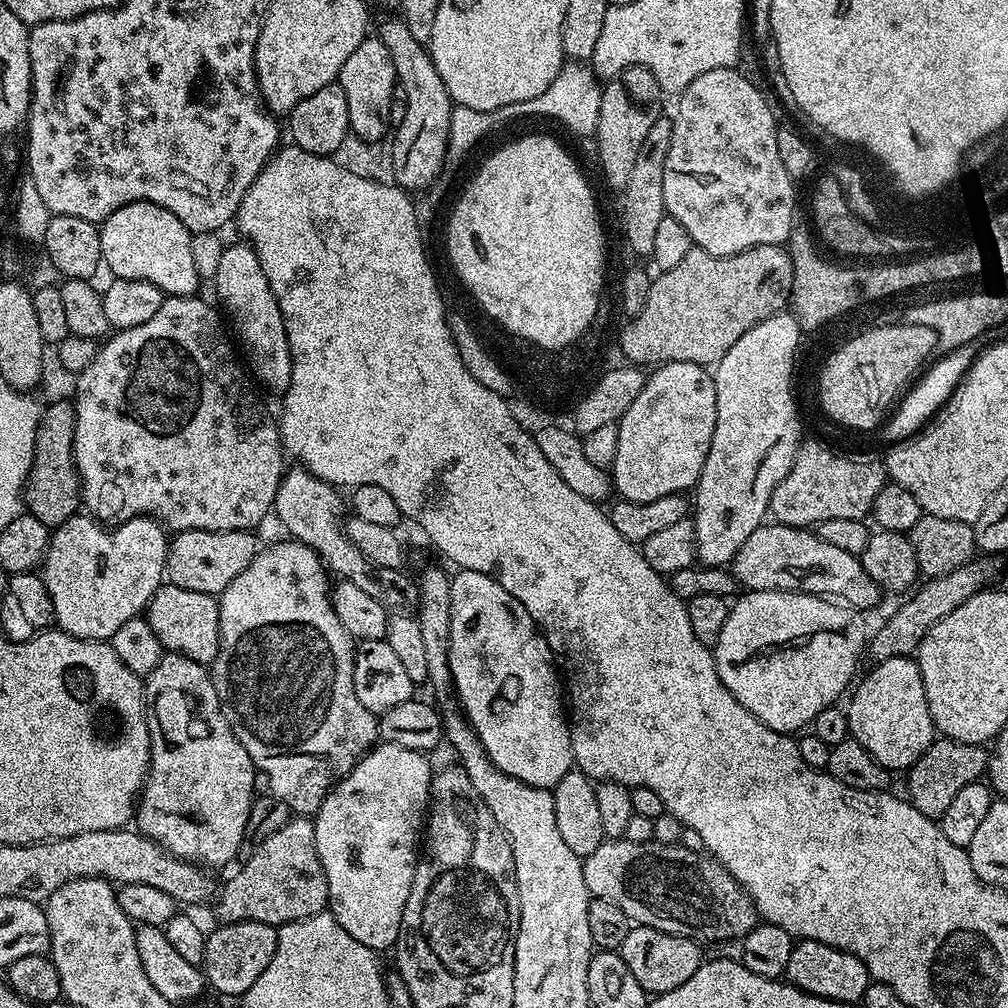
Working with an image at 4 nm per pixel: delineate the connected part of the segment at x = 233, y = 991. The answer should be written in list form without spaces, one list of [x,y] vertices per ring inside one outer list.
[[[238,922],[237,924],[220,924],[213,932],[205,935],[206,950],[202,971],[209,989],[221,992],[224,996],[243,997],[245,992],[258,982],[258,974],[270,966],[276,949],[276,928],[262,922]]]

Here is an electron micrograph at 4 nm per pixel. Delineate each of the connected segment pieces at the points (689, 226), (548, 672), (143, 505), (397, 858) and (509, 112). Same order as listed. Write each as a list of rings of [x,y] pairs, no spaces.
[[[736,68],[709,70],[679,93],[680,105],[672,116],[666,170],[662,170],[664,210],[682,222],[695,247],[715,256],[733,256],[767,244],[787,245],[797,219],[794,177],[786,174],[786,166],[778,158],[778,121],[768,99],[765,93],[750,86]]]
[[[460,570],[452,576],[450,630],[450,670],[454,692],[459,707],[492,764],[530,786],[549,790],[555,788],[557,782],[574,768],[572,730],[566,715],[562,676],[556,673],[557,661],[544,641],[544,635],[530,618],[526,606],[522,606],[522,602],[518,602],[510,590],[502,590],[500,583],[492,576],[478,570]]]
[[[199,295],[168,296],[162,302],[162,306],[158,306],[158,314],[154,314],[154,318],[150,318],[150,322],[142,322],[142,326],[113,331],[99,345],[96,357],[92,359],[90,366],[86,366],[86,370],[82,370],[75,377],[76,421],[74,422],[72,457],[76,459],[76,469],[80,475],[80,495],[83,507],[97,521],[112,520],[113,525],[118,525],[123,524],[125,520],[134,519],[135,516],[150,516],[153,520],[159,520],[165,529],[171,530],[173,533],[186,530],[247,532],[256,530],[256,527],[273,511],[278,486],[286,471],[286,463],[284,464],[286,453],[280,438],[277,417],[273,413],[271,416],[267,406],[260,401],[259,394],[261,395],[261,393],[254,387],[249,373],[242,367],[238,356],[238,361],[236,361],[221,313],[200,299]]]
[[[377,743],[371,750],[365,752],[363,758],[358,761],[350,770],[350,774],[344,777],[322,802],[322,806],[314,814],[314,842],[318,850],[318,858],[322,862],[322,870],[326,874],[326,886],[328,887],[328,908],[332,917],[350,934],[350,938],[355,938],[357,942],[362,942],[362,946],[372,948],[377,954],[383,953],[383,948],[391,949],[398,938],[398,930],[402,922],[402,910],[406,906],[406,898],[410,898],[410,886],[414,882],[416,873],[416,862],[418,853],[422,848],[422,833],[426,828],[426,817],[430,811],[430,801],[432,799],[432,777],[434,767],[428,761],[429,757],[423,752],[406,750],[402,746],[393,744]]]
[[[570,62],[560,69],[554,82],[550,82],[550,86],[546,90],[542,90],[542,94],[538,94],[538,98],[533,100],[502,106],[493,112],[479,112],[459,106],[453,107],[450,118],[448,151],[453,157],[454,155],[460,156],[463,152],[470,151],[483,136],[488,136],[495,128],[502,127],[507,120],[516,120],[519,116],[526,115],[528,111],[532,111],[536,116],[549,116],[550,119],[565,124],[576,136],[591,137],[598,126],[601,89],[601,81],[587,63]]]

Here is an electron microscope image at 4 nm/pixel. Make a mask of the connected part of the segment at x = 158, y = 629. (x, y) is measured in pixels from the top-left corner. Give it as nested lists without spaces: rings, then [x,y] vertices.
[[[165,582],[148,603],[146,619],[165,652],[177,652],[205,666],[214,662],[220,645],[220,601],[217,597],[198,594],[198,590],[182,590],[182,586]]]

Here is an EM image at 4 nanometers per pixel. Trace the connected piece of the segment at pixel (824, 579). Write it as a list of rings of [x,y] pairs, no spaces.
[[[775,522],[761,524],[758,530],[754,530],[754,534],[750,534],[750,538],[746,538],[746,542],[742,542],[738,554],[734,554],[730,571],[733,578],[741,584],[741,589],[750,592],[809,592],[812,596],[835,598],[857,610],[874,607],[882,597],[882,590],[874,582],[874,578],[866,574],[859,556],[846,554],[846,550],[841,550],[831,542],[822,542],[815,531],[791,528]]]

